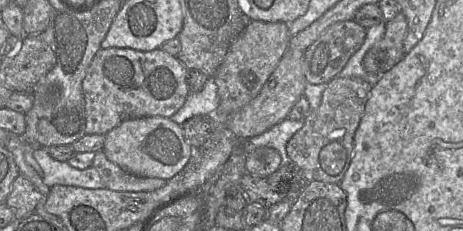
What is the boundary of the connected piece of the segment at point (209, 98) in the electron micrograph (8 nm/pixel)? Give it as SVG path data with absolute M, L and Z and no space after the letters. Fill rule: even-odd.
M209 76L204 88L196 93L190 93L183 106L170 119L182 125L197 115L215 115L219 107L218 87L214 76Z

